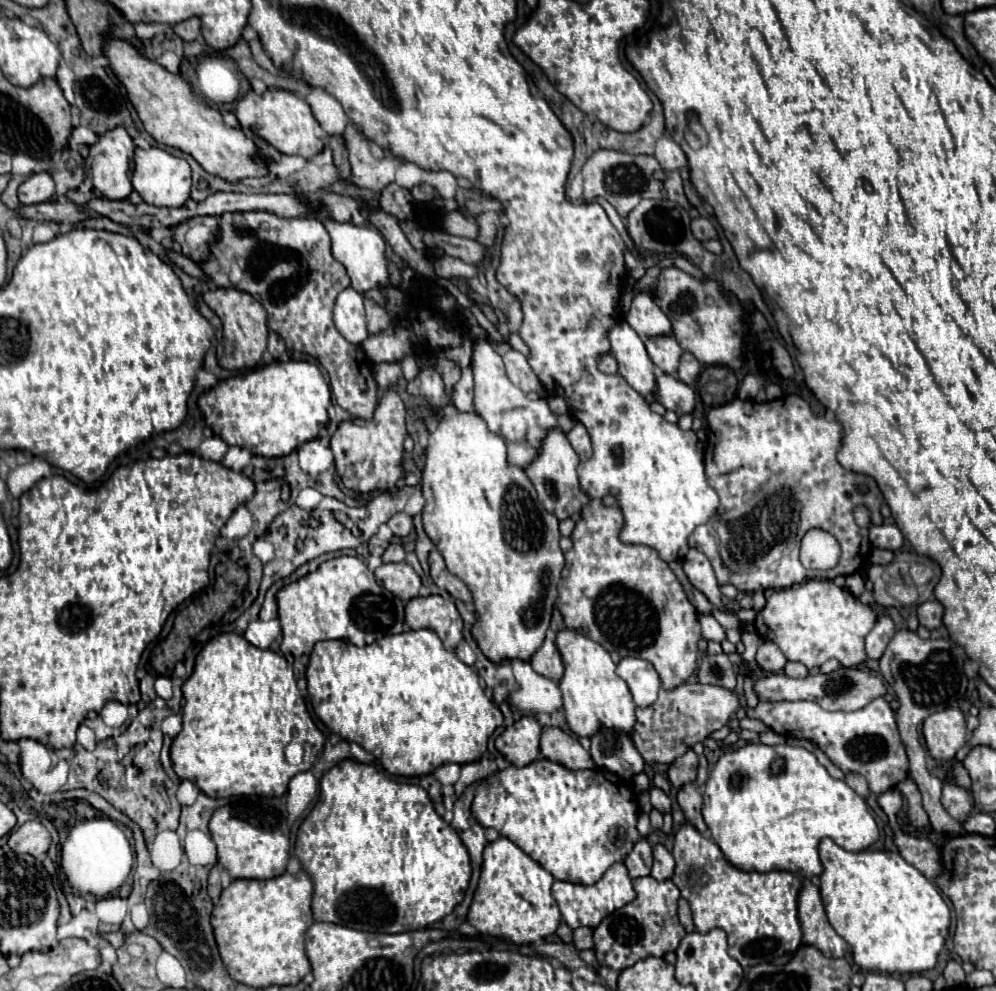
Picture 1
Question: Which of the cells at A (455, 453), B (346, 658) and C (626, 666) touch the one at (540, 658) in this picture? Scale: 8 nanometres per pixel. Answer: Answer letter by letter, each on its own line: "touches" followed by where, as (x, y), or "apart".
A: touches (540, 646)
B: apart
C: apart

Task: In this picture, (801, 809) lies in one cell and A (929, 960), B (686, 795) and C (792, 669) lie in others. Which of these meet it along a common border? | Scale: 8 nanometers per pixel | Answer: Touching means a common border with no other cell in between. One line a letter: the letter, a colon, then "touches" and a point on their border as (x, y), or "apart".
A: touches (839, 846)
B: touches (702, 814)
C: apart

